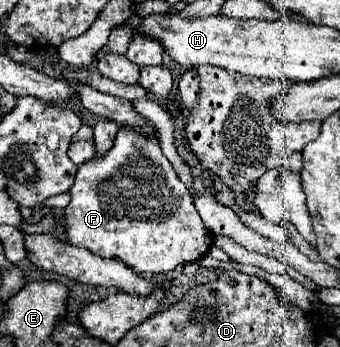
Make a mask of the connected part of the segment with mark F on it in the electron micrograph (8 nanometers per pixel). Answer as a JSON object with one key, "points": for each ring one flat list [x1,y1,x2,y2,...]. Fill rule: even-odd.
{"points":[[121,126,115,144,105,154,97,154,79,166,73,186,69,188,71,202,67,214,67,242,87,248,103,258,115,258,129,268,147,274,167,274,173,268,203,258,213,246,213,238,203,228,201,216,193,204,193,196,177,178,173,166,159,148,159,138,143,134,131,126]]}

